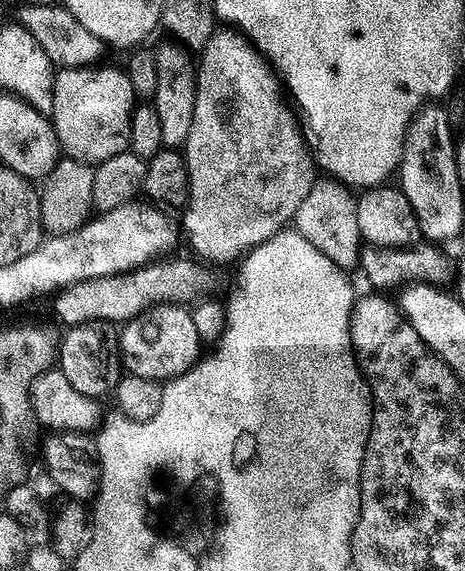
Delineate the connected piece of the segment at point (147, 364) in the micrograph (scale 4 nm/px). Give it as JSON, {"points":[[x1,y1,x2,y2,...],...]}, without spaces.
{"points":[[180,304,155,305,138,317,124,322,119,329,119,352,124,368,129,373,139,375,143,379,160,381,162,383,183,375,192,365,196,365,203,353,203,342,195,331,195,324,192,323,192,315,188,308]]}

